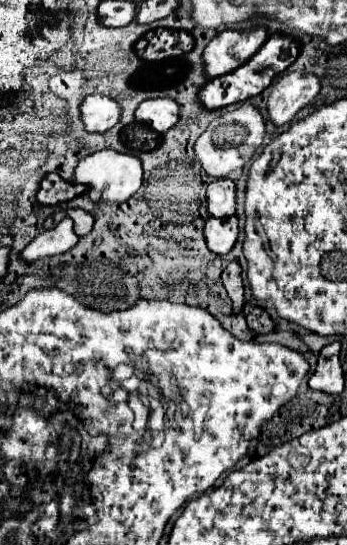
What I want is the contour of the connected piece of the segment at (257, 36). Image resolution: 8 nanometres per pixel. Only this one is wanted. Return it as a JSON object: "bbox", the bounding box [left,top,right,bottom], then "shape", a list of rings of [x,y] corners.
{"bbox":[204,27,268,79],"shape":[[[258,27],[252,31],[232,31],[226,29],[218,33],[204,49],[204,75],[208,79],[226,75],[236,67],[244,65],[268,39],[266,29]]]}

